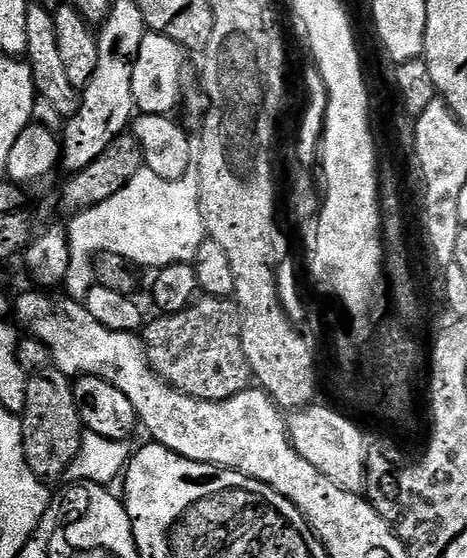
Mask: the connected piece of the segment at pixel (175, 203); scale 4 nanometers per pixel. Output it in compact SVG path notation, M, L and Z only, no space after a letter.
M193 164L182 180L162 180L162 176L154 176L154 172L142 169L122 192L114 192L110 200L102 200L80 214L71 215L69 222L72 223L66 227L66 235L72 260L92 260L102 252L118 252L118 256L133 260L144 258L151 268L179 262L195 263L198 248L206 237L200 207L198 165Z

